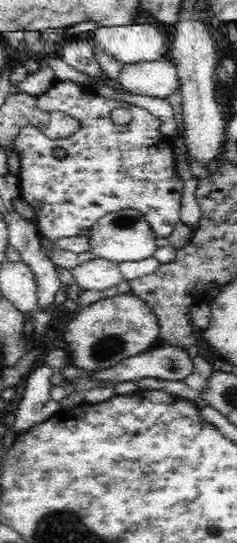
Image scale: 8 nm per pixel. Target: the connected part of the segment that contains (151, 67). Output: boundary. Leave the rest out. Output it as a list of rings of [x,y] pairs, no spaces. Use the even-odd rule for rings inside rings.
[[[165,58],[125,65],[117,82],[121,83],[130,94],[163,99],[171,94],[180,94],[175,66]]]

